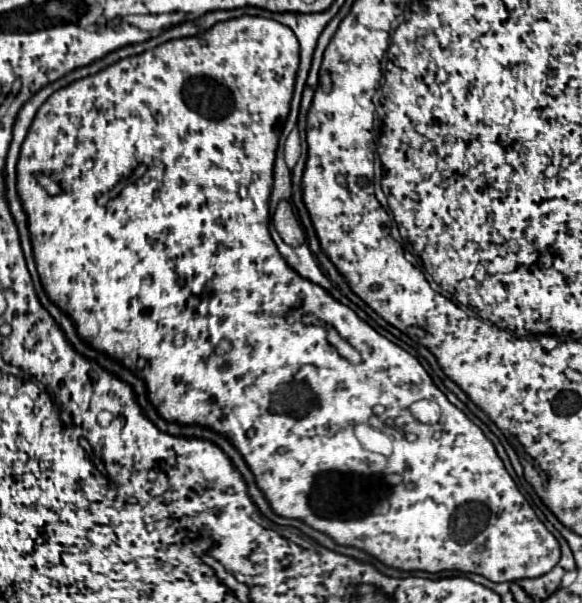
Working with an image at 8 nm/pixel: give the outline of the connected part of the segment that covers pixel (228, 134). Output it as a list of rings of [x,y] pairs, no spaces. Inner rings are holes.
[[[241,17],[241,19],[233,19],[233,21],[223,21],[223,23],[217,23],[217,25],[213,25],[209,31],[205,31],[205,43],[201,43],[199,41],[199,37],[185,37],[185,39],[175,39],[175,41],[167,41],[167,43],[163,43],[163,45],[159,45],[159,47],[155,47],[155,49],[151,49],[151,51],[145,51],[145,53],[141,53],[141,55],[135,55],[135,57],[127,57],[127,59],[121,59],[121,61],[117,61],[117,63],[113,63],[113,65],[109,65],[107,69],[103,69],[103,71],[99,71],[97,75],[91,75],[91,77],[85,77],[85,79],[79,79],[79,81],[75,81],[75,83],[71,83],[71,85],[67,85],[65,89],[59,89],[59,91],[55,91],[43,105],[41,105],[41,109],[37,111],[37,115],[35,115],[35,119],[33,119],[33,125],[31,125],[31,129],[29,129],[29,133],[27,133],[27,137],[25,137],[25,141],[23,141],[23,145],[21,145],[21,155],[19,155],[19,161],[17,161],[17,193],[19,193],[19,199],[21,199],[21,203],[23,203],[23,207],[25,207],[25,215],[27,215],[27,219],[29,219],[29,237],[31,237],[31,245],[33,245],[33,255],[35,255],[35,263],[37,263],[37,271],[39,271],[39,277],[41,277],[41,283],[43,283],[43,289],[45,289],[45,293],[47,293],[47,297],[63,311],[63,313],[67,313],[71,319],[73,319],[73,323],[75,323],[75,329],[77,329],[77,333],[79,333],[79,337],[87,343],[87,345],[91,345],[95,351],[99,351],[99,353],[105,353],[105,355],[109,355],[111,359],[115,359],[115,361],[119,361],[119,363],[123,363],[129,371],[133,371],[139,379],[143,379],[145,381],[145,387],[149,387],[149,393],[147,393],[147,399],[151,401],[151,405],[157,409],[157,413],[165,419],[165,421],[173,421],[173,423],[177,423],[177,425],[203,425],[203,427],[209,427],[211,431],[215,431],[215,433],[219,433],[219,435],[223,435],[223,437],[227,437],[231,443],[233,443],[233,447],[243,455],[243,459],[245,459],[245,463],[249,465],[249,469],[253,471],[253,475],[255,475],[255,481],[257,481],[257,487],[263,491],[263,495],[267,497],[267,501],[269,501],[269,505],[271,505],[271,509],[279,515],[279,517],[287,517],[287,519],[299,519],[299,521],[305,521],[309,527],[313,527],[313,529],[317,529],[317,531],[321,531],[321,533],[325,533],[325,535],[329,535],[329,537],[333,537],[333,541],[337,543],[337,545],[347,545],[347,547],[355,547],[355,549],[361,549],[361,551],[365,551],[365,553],[369,553],[371,557],[375,557],[375,559],[379,559],[383,565],[387,565],[387,567],[393,567],[393,569],[399,569],[399,571],[425,571],[425,573],[441,573],[441,571],[461,571],[461,573],[477,573],[477,575],[483,575],[483,577],[487,577],[487,579],[491,579],[491,581],[495,581],[495,583],[505,583],[505,581],[517,581],[517,579],[525,579],[525,577],[541,577],[541,575],[545,575],[547,571],[551,571],[557,563],[559,563],[559,557],[561,557],[561,547],[559,547],[559,541],[547,531],[547,527],[537,519],[537,515],[535,515],[534,510],[524,498],[524,496],[520,493],[518,488],[516,487],[515,482],[513,481],[512,477],[505,469],[505,465],[503,465],[503,461],[499,459],[499,455],[497,455],[497,451],[495,451],[495,447],[493,447],[493,443],[489,441],[485,435],[483,435],[483,431],[474,424],[470,419],[465,417],[465,413],[463,411],[459,411],[455,405],[451,405],[449,403],[449,399],[435,387],[435,383],[431,383],[431,377],[429,377],[429,373],[421,367],[421,363],[413,357],[413,355],[409,355],[407,351],[403,351],[401,347],[397,347],[395,343],[391,343],[389,339],[385,339],[385,337],[381,337],[373,327],[369,327],[365,321],[361,321],[349,307],[345,307],[345,305],[341,305],[339,301],[335,301],[325,289],[321,289],[319,285],[315,285],[315,283],[311,283],[311,281],[307,281],[307,279],[303,279],[303,277],[299,277],[287,263],[285,263],[285,259],[281,257],[281,253],[277,251],[277,245],[275,245],[271,233],[269,233],[269,195],[271,195],[272,187],[273,187],[273,167],[276,158],[277,151],[277,141],[279,141],[279,133],[281,133],[281,127],[283,127],[283,123],[285,123],[285,119],[287,119],[287,115],[289,115],[289,103],[291,103],[291,97],[293,97],[293,85],[295,85],[295,77],[297,77],[297,69],[299,69],[299,43],[297,43],[297,37],[293,35],[293,31],[289,29],[289,27],[285,27],[285,25],[281,25],[281,23],[277,23],[277,21],[273,21],[273,19],[263,19],[263,17],[251,17],[251,23],[245,23],[245,27],[239,27],[241,25],[241,21],[243,19],[249,19],[249,17]],[[231,159],[235,159],[239,165],[231,165]],[[137,165],[147,165],[147,173],[141,177],[141,179],[137,179],[135,183],[127,183],[127,187],[123,187],[123,191],[117,195],[117,197],[113,197],[105,207],[101,207],[101,205],[97,205],[97,197],[99,195],[103,195],[103,193],[109,193],[117,183],[121,183],[121,181],[127,181],[127,179],[131,179],[131,175],[133,175],[133,171],[137,169]],[[39,175],[49,175],[49,177],[53,177],[59,185],[61,185],[61,189],[63,189],[63,195],[49,195],[47,191],[45,191],[45,187],[37,181],[37,177]],[[191,297],[199,297],[199,305],[195,305],[195,307],[189,307],[187,305],[187,301],[191,299]],[[305,313],[311,313],[311,315],[315,315],[315,317],[321,317],[323,321],[325,321],[325,327],[317,327],[317,325],[303,325],[301,323],[301,317],[305,315]],[[329,327],[333,327],[333,329],[337,329],[337,333],[343,337],[343,339],[347,339],[359,353],[361,353],[361,363],[359,365],[351,365],[345,357],[341,357],[339,355],[339,351],[327,341],[327,331],[329,331]],[[177,331],[185,331],[187,333],[187,339],[185,339],[185,343],[183,343],[183,347],[175,347],[173,345],[173,335],[177,333]],[[221,343],[227,343],[229,347],[229,351],[217,351],[219,347],[221,347]],[[139,359],[145,359],[147,363],[145,363],[145,367],[143,369],[137,369],[137,361]],[[413,387],[421,387],[421,391],[413,391]],[[419,399],[435,399],[439,405],[441,405],[441,431],[443,431],[443,435],[441,435],[441,439],[439,441],[435,441],[433,439],[432,431],[429,431],[427,426],[420,422],[418,422],[409,411],[409,405],[411,403],[415,403],[415,401],[419,401]],[[277,403],[287,403],[289,407],[293,407],[293,409],[297,409],[297,407],[311,407],[309,409],[309,413],[305,413],[305,415],[291,415],[291,413],[285,413],[285,415],[277,415]],[[375,405],[385,405],[387,409],[393,409],[393,411],[397,411],[397,413],[405,413],[405,411],[409,411],[409,417],[407,415],[403,415],[400,417],[400,421],[403,421],[403,425],[401,427],[394,427],[394,433],[385,433],[385,435],[389,435],[391,437],[391,455],[389,457],[385,457],[385,455],[379,455],[379,453],[373,453],[373,451],[367,451],[367,449],[363,449],[361,447],[361,443],[359,443],[359,439],[355,437],[355,433],[353,433],[353,429],[355,429],[355,425],[357,423],[367,423],[371,417],[373,417],[373,407]]]

